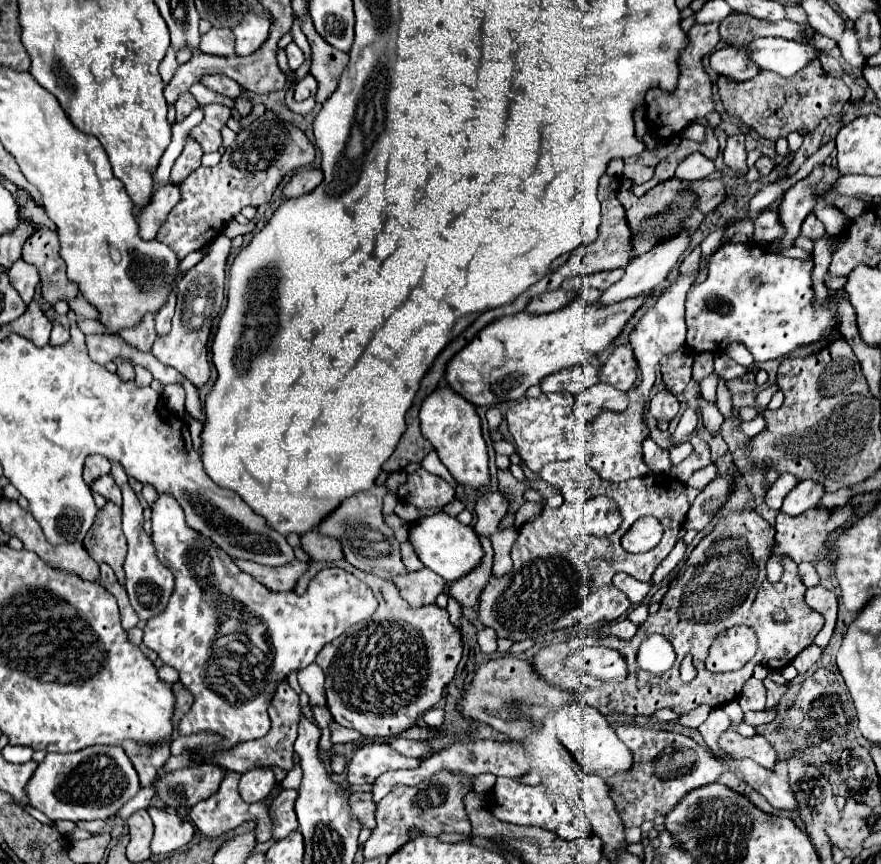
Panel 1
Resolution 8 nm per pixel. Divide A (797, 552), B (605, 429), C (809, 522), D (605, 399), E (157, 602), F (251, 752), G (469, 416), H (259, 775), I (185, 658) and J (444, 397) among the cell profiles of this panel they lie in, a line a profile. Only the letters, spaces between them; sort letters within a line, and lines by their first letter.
A C
B
D
E
F
G J
H
I

